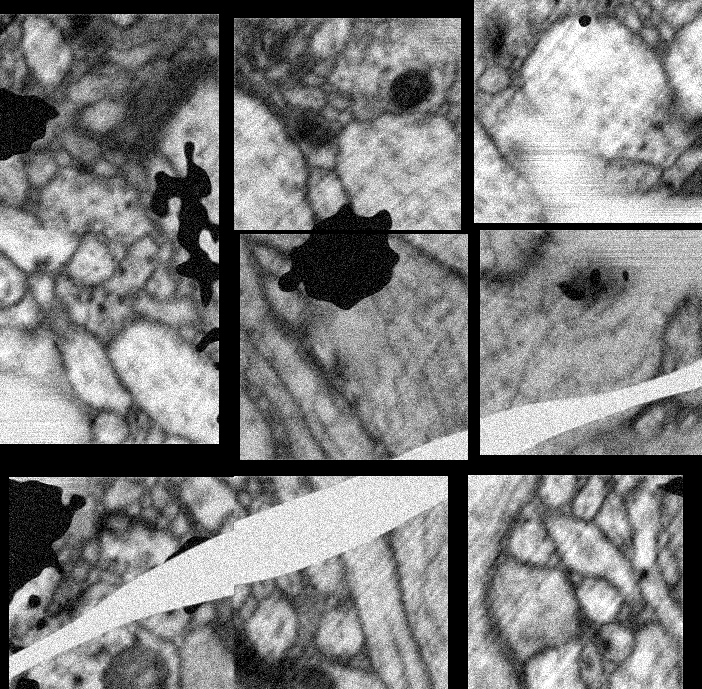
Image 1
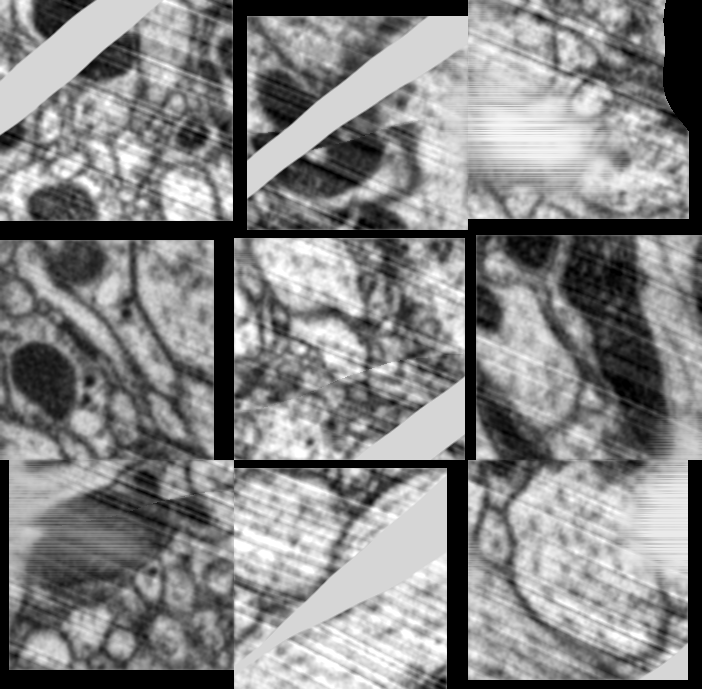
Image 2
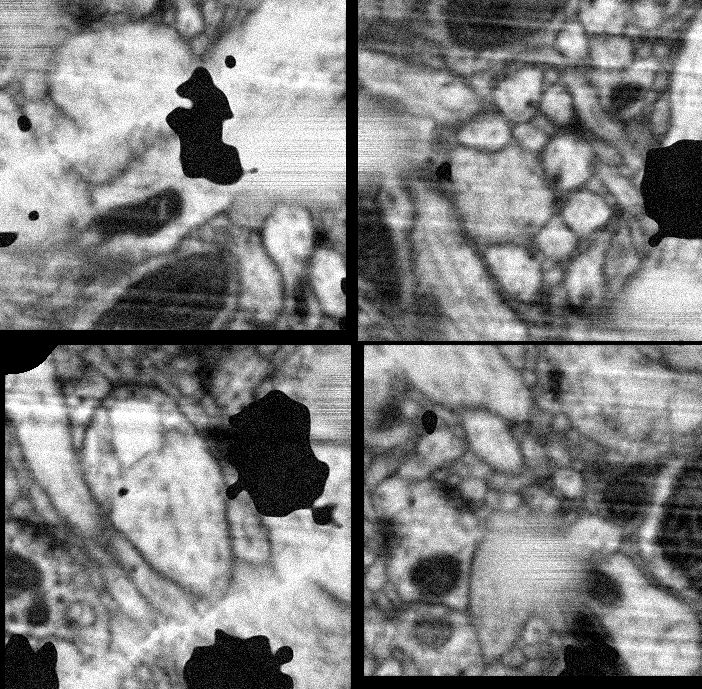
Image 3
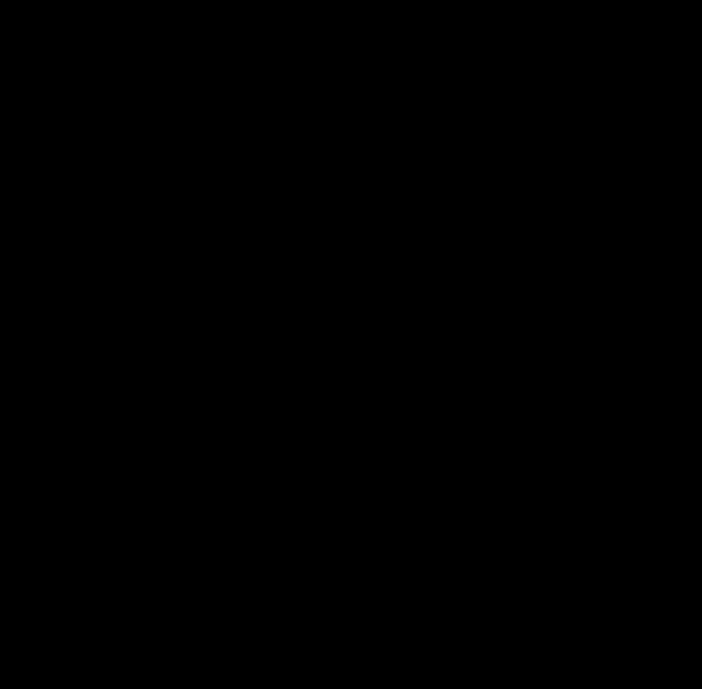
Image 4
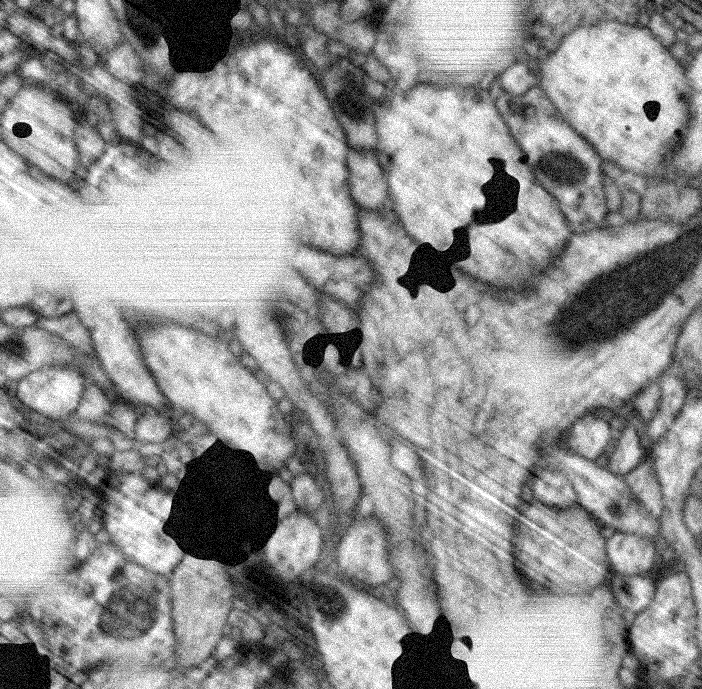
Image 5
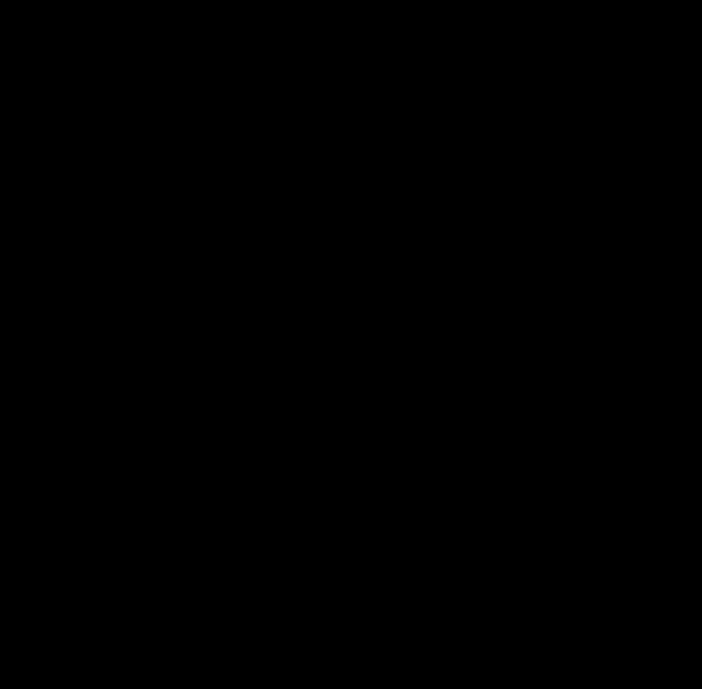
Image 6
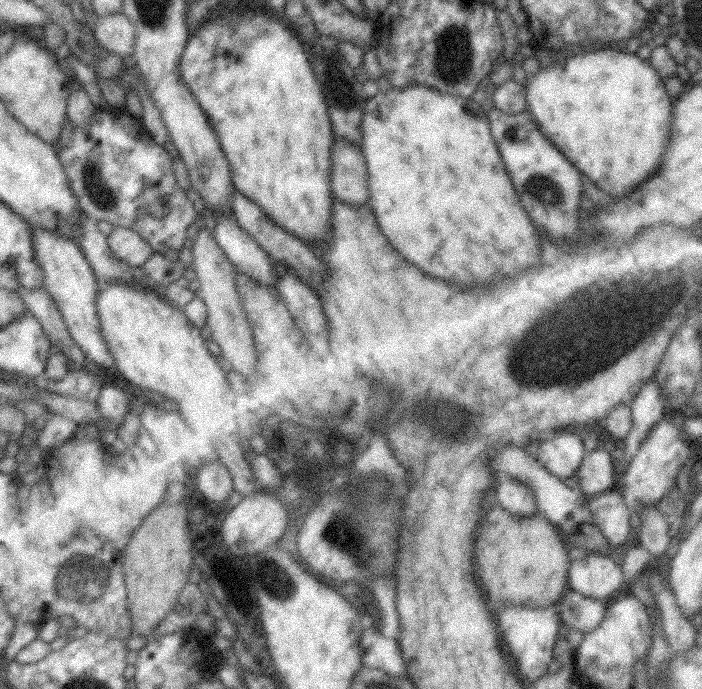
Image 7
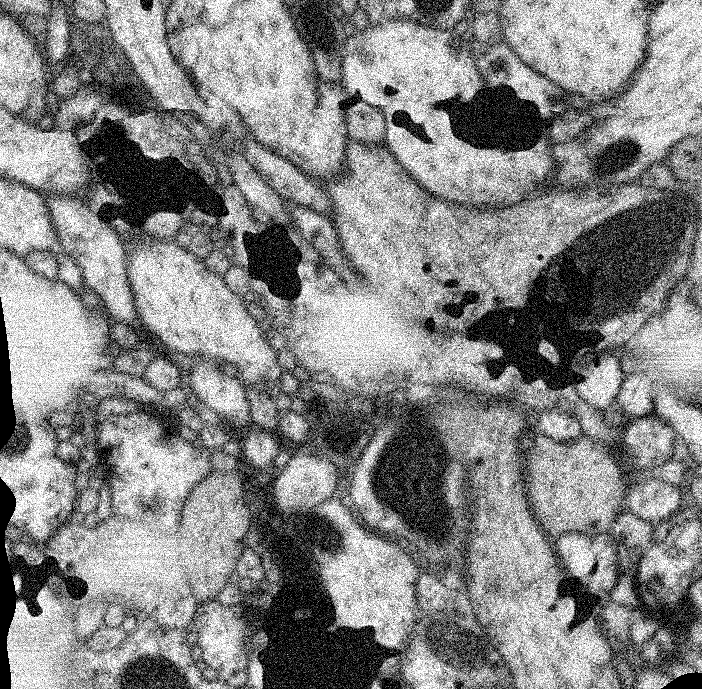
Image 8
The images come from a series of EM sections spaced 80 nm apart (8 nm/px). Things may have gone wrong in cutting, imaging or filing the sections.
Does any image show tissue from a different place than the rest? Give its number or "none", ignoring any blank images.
none

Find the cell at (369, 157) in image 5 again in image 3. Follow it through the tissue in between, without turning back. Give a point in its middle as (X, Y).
(248, 535)

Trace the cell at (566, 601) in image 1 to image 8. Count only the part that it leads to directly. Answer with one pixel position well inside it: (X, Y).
(578, 486)

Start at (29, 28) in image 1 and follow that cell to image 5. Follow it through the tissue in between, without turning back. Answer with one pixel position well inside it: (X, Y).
(98, 23)

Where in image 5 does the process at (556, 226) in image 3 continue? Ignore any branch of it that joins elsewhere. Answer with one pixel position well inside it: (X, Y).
(632, 594)

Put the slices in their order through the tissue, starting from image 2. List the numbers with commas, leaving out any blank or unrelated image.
2, 3, 8, 7, 5, 1

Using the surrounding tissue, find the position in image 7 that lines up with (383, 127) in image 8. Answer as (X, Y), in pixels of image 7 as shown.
(360, 180)

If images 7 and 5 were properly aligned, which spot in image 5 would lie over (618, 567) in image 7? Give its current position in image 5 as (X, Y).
(659, 539)

